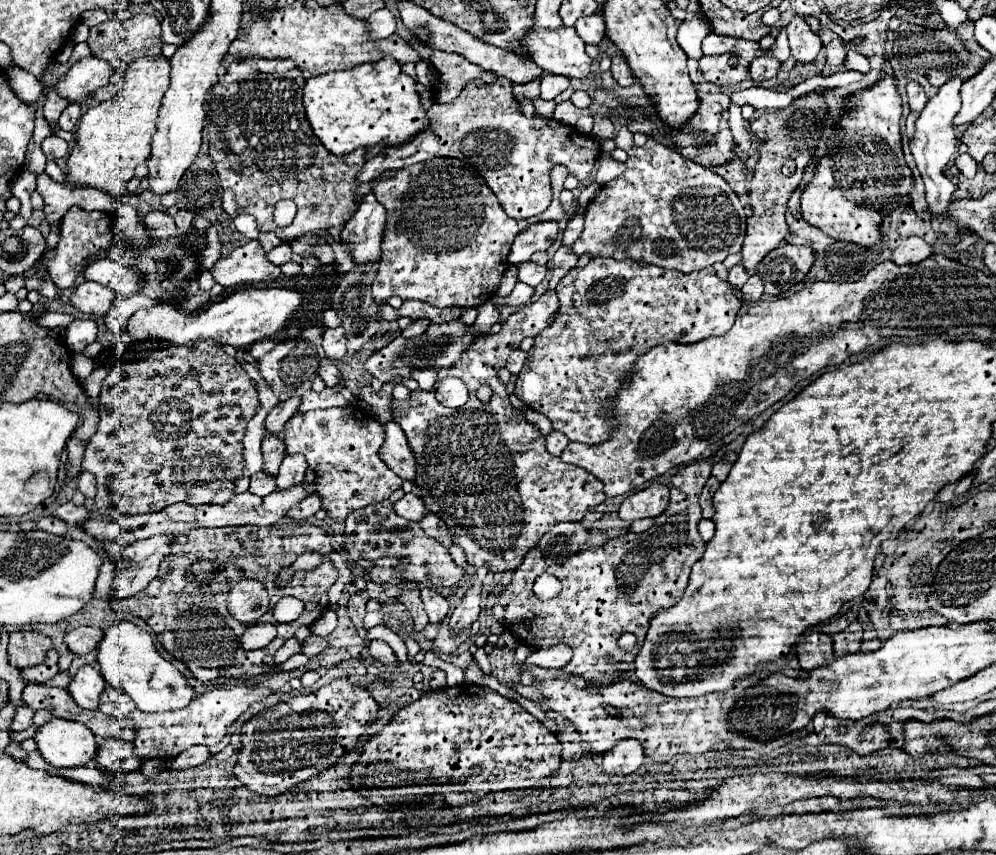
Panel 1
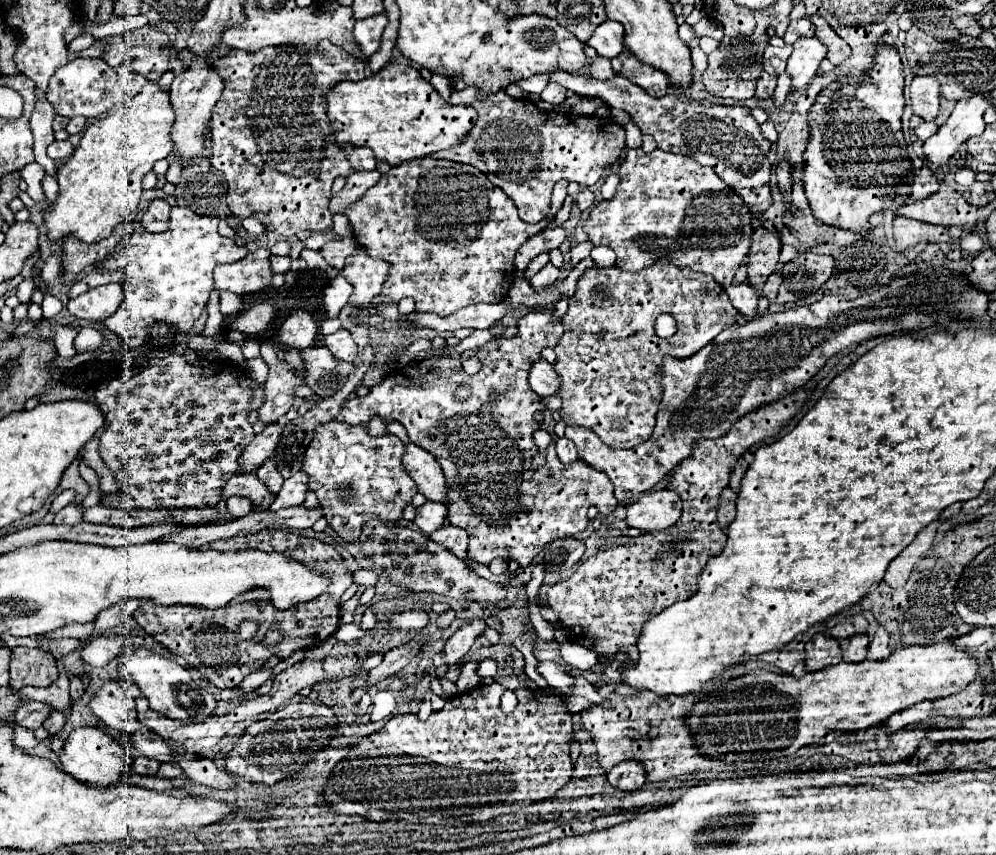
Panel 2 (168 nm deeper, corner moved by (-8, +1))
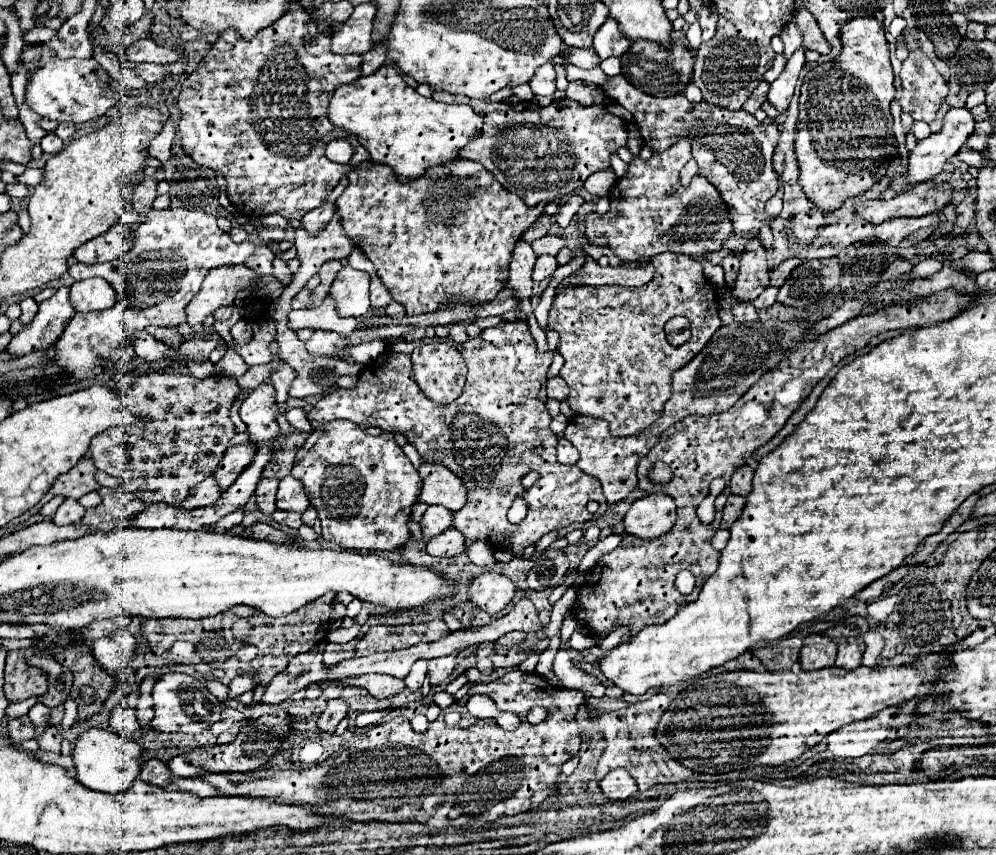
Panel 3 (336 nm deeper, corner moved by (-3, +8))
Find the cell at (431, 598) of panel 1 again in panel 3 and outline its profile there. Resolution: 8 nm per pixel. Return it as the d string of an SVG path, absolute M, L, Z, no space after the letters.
M432 620L410 626L370 626L362 638L358 638L354 656L368 656L374 652L402 650L420 642L434 642L448 634L444 620Z

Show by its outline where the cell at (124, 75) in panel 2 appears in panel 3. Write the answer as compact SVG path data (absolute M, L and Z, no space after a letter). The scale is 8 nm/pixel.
M138 64L134 68L136 74L140 74L148 84L154 84L154 82L164 82L166 76L170 74L168 70L164 70L164 66L160 64Z

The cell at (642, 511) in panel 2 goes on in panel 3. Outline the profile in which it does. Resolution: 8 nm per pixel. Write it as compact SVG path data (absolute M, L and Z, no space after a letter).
M650 494L632 502L626 518L624 530L642 540L654 540L666 532L676 522L676 506L670 496Z

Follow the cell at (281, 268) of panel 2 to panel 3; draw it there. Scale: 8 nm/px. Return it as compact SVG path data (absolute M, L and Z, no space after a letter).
M258 246L252 252L252 256L246 260L246 266L252 268L258 278L262 278L272 274L272 260L274 260L274 252L268 246Z

